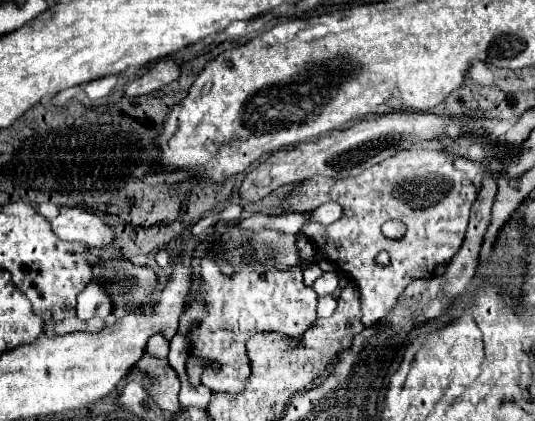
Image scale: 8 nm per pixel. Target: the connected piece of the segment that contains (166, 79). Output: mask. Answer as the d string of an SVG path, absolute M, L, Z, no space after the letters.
M169 57L167 61L159 61L157 65L153 65L145 75L131 81L125 89L125 97L139 97L139 95L151 93L151 91L175 81L177 77L179 77L179 67L173 61L173 57Z

